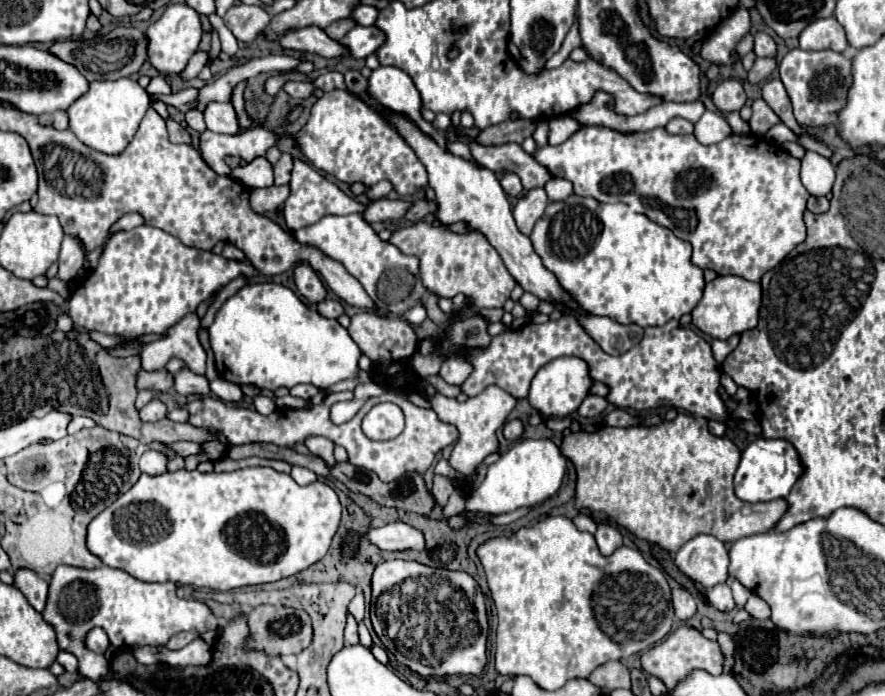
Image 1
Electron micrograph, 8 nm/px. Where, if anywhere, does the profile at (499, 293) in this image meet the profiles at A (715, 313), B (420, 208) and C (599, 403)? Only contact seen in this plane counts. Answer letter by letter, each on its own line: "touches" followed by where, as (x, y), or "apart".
A: apart
B: touches (416, 222)
C: apart

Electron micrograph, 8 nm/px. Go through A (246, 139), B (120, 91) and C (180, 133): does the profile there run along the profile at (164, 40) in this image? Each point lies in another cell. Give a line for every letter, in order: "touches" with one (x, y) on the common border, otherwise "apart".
A: apart
B: apart
C: apart

